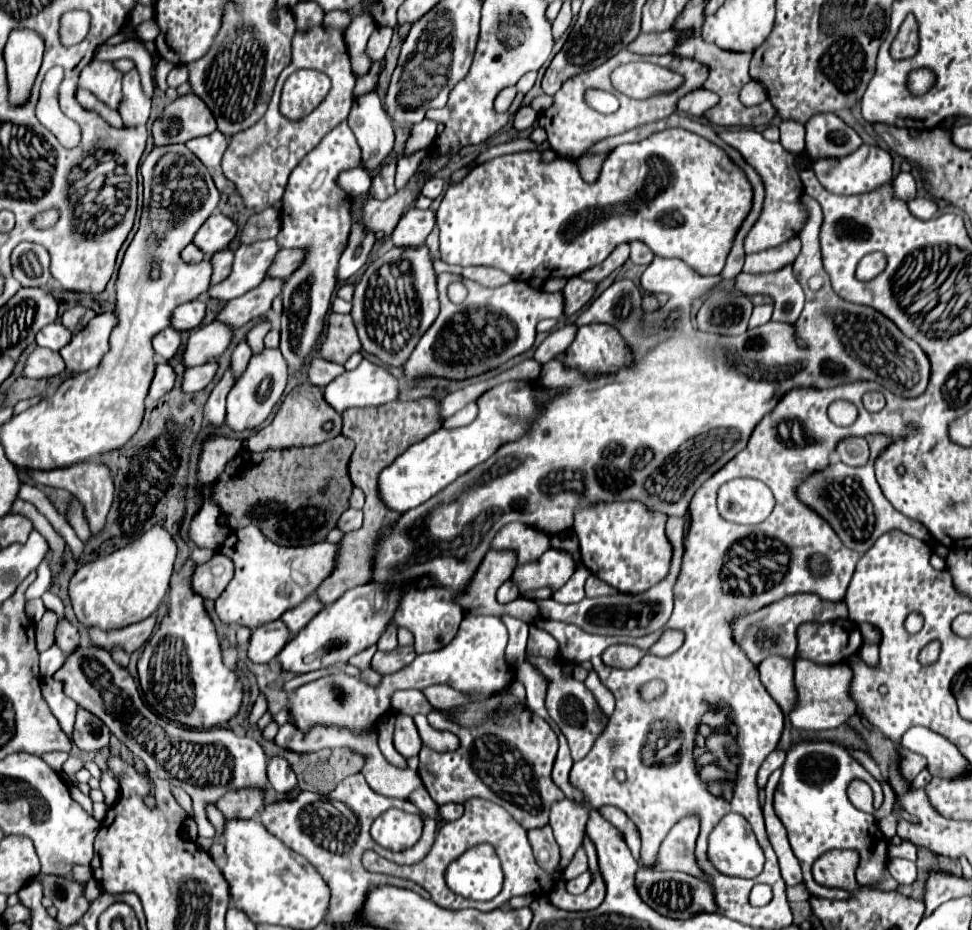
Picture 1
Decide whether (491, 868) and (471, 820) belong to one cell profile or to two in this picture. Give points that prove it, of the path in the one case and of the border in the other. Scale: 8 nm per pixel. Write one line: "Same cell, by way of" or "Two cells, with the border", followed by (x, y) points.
Two cells, with the border (498, 895), (504, 886), (504, 871), (494, 847), (489, 843), (482, 843), (465, 850), (465, 853), (460, 855), (458, 859)

